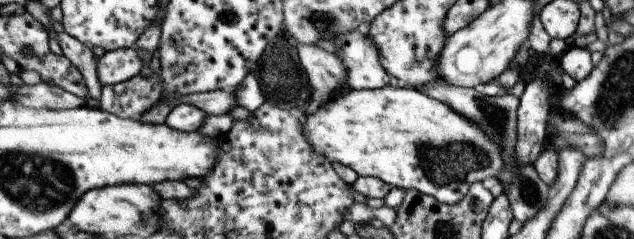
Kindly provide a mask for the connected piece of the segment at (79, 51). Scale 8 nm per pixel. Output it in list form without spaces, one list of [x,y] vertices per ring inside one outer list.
[[[57,33],[63,49],[63,55],[76,67],[83,76],[88,89],[88,96],[99,102],[102,96],[102,86],[97,75],[98,59],[94,56],[92,48],[86,48],[79,40],[66,33]]]

